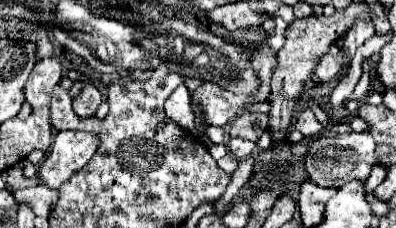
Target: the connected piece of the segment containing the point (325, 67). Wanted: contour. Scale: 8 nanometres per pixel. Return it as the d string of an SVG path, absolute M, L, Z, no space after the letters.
M333 44L331 50L321 58L321 62L317 64L315 72L313 72L313 82L319 84L319 82L329 82L331 78L339 76L341 70L345 66L345 56L343 52Z

